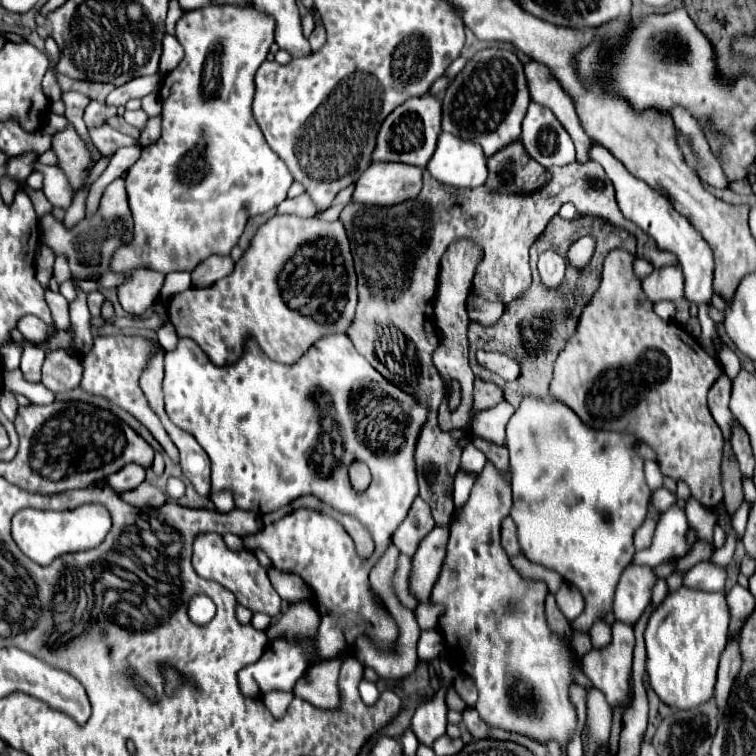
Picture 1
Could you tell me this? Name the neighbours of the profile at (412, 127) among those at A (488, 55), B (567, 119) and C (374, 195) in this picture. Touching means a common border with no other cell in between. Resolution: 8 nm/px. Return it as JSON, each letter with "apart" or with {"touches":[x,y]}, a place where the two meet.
{"A":{"touches":[441,115]},"B":"apart","C":{"touches":[399,162]}}

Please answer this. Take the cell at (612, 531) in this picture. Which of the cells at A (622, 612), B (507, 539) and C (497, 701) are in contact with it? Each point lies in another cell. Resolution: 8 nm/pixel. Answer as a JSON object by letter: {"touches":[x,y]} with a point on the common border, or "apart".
{"A":{"touches":[616,585]},"B":{"touches":[517,535]},"C":{"touches":[511,499]}}

